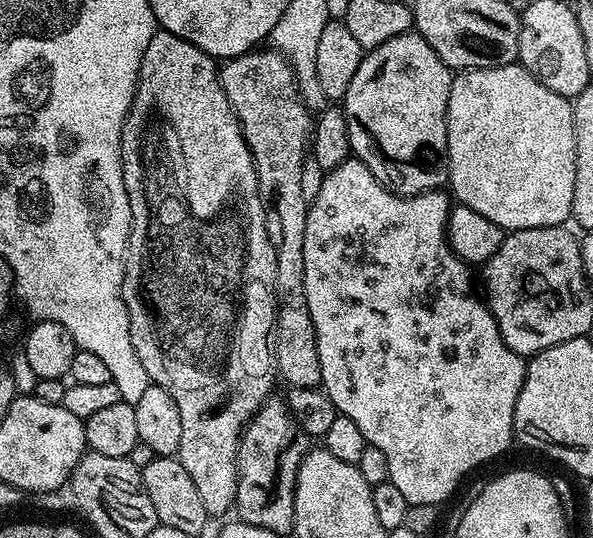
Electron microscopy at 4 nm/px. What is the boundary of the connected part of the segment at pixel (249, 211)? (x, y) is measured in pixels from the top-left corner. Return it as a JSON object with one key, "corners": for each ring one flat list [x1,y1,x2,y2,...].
{"corners":[[160,29,153,35,150,39,150,47,146,47,146,55,142,55,142,67,136,80,136,94,128,109,128,116,124,118,120,154,122,155,124,186,132,212,132,226,124,256,124,282,122,283,122,295,130,319,130,339,134,343,134,351,138,355,140,366,146,367,145,374,149,382,165,389,170,399,178,403,178,416,182,418,184,428,178,454,182,467,186,467,190,479,194,479,194,487,198,487,198,496,201,497,209,518,224,519,233,512,236,503,236,488,240,478,236,470,236,456,244,426,268,400,273,392,272,384,277,384,278,381,274,352,277,246,274,244,273,234,272,237,268,234,270,213,260,191,252,152,242,135,240,120,236,118,226,99,226,91,222,91,218,65,210,54,194,47,194,43,165,29]]}

